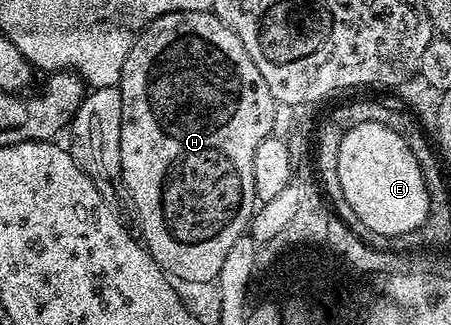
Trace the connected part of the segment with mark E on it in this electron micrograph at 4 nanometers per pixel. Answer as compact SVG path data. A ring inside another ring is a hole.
M359 122L359 126L354 128L346 128L343 134L343 142L339 142L339 183L343 186L343 194L347 198L347 202L351 202L351 210L355 210L355 214L359 214L359 222L364 222L366 226L371 226L371 230L376 230L384 236L409 236L418 230L421 230L425 224L425 219L429 214L428 190L425 185L425 178L421 173L419 162L415 160L415 155L409 149L409 144L395 130L391 130L387 126L379 122Z

